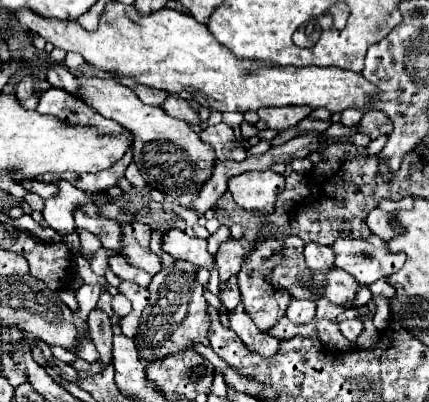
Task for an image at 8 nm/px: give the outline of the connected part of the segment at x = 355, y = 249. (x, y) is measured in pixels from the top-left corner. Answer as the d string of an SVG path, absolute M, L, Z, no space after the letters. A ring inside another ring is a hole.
M371 236L369 240L337 240L333 252L335 266L349 272L365 286L391 276L405 264L405 254L391 252L379 236Z

